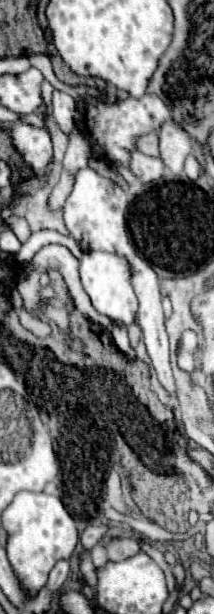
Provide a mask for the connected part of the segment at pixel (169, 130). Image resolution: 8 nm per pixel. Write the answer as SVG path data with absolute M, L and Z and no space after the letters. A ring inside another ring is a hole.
M164 123L160 129L160 161L168 171L180 173L184 159L192 153L192 141L188 133L174 123Z

